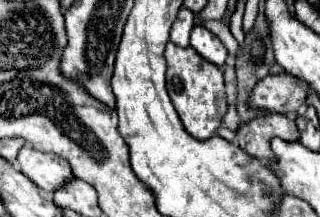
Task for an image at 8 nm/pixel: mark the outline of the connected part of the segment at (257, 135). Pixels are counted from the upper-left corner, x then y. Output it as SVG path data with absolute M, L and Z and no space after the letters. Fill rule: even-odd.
M267 112L265 116L255 116L249 122L243 122L235 132L235 142L253 158L273 158L269 154L269 138L283 138L283 140L297 140L299 132L293 120L285 118L283 114Z

